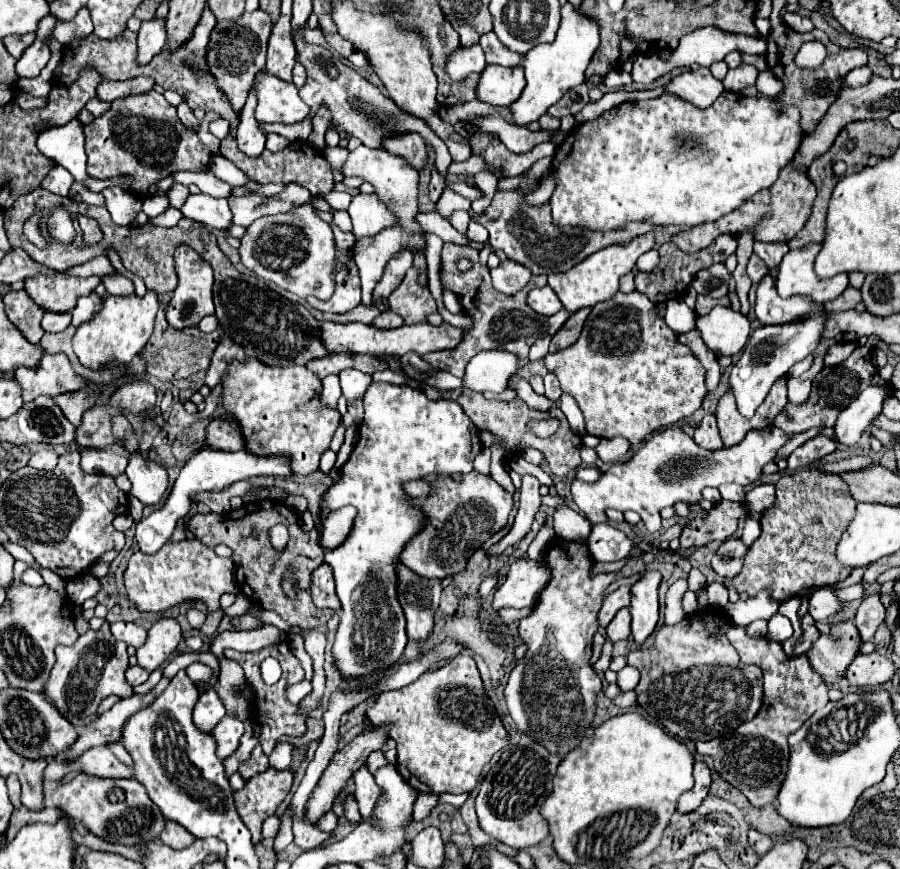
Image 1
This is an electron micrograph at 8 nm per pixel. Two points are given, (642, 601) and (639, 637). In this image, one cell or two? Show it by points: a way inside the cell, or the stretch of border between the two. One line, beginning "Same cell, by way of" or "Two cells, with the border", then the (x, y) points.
Same cell, by way of (645, 619)

